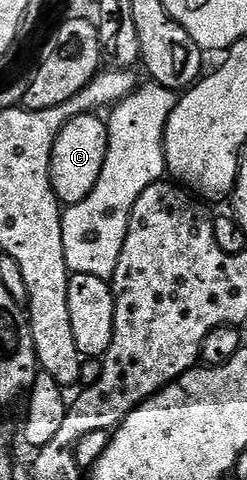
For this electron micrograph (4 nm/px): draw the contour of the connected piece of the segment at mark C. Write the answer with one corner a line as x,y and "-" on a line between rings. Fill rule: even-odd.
100,114
80,115
63,125
53,146
49,166
51,185
62,205
83,201
83,197
87,197
87,193
95,189
95,181
99,181
99,173
103,173
108,144
109,129
106,120

